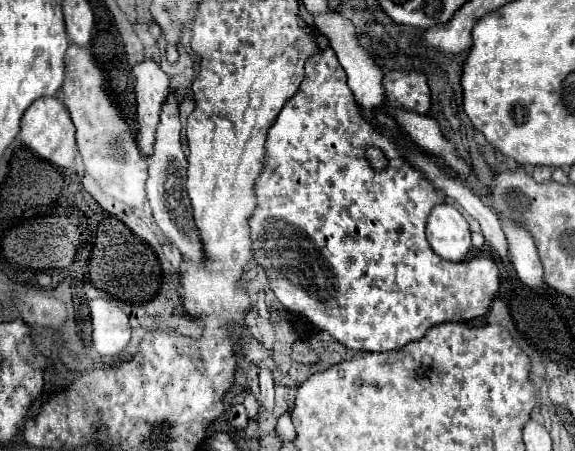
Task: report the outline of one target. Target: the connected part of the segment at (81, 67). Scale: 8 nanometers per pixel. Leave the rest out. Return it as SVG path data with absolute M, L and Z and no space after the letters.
M75 43L69 45L69 51L65 53L65 81L61 85L61 99L73 119L77 149L81 153L85 171L113 199L129 207L143 207L147 201L147 163L141 157L133 133L119 113L119 107L107 95L103 87L103 73L87 47Z

